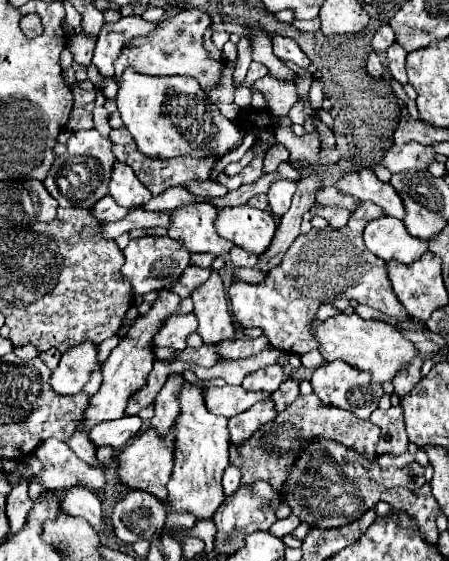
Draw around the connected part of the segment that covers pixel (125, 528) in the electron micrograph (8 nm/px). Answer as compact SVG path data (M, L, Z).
M130 490L112 510L114 534L126 544L156 538L164 522L164 504L156 496L140 490Z

